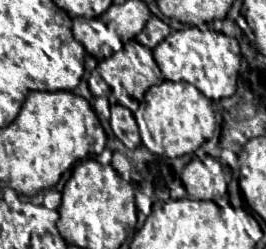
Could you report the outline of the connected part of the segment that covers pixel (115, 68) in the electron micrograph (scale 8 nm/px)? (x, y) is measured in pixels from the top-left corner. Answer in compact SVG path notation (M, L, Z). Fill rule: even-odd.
M135 40L125 42L119 52L115 52L111 58L100 61L87 80L88 87L95 97L107 97L110 105L118 103L129 108L131 112L137 110L139 102L143 100L143 94L151 86L161 82L163 82L163 74L153 60L153 52Z

